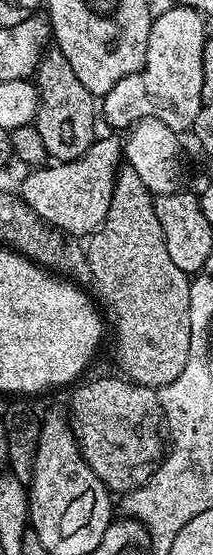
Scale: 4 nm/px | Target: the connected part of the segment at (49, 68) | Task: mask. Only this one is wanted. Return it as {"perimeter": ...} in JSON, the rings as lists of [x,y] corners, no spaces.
{"perimeter":[[[56,47],[44,52],[33,77],[40,91],[39,109],[33,124],[44,140],[47,156],[56,162],[75,161],[81,154],[87,153],[88,147],[96,140],[97,97],[85,89],[69,60]]]}

